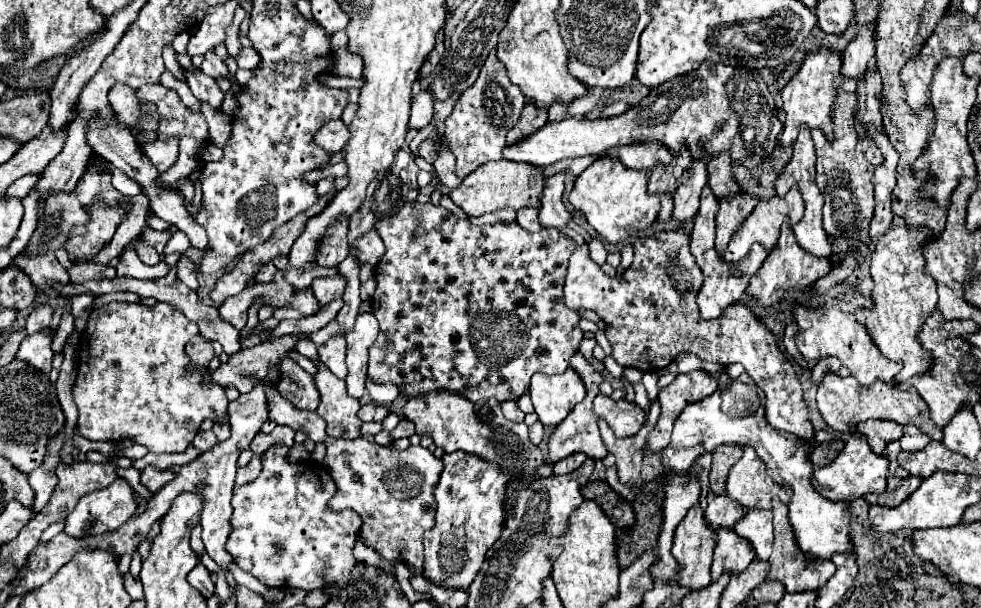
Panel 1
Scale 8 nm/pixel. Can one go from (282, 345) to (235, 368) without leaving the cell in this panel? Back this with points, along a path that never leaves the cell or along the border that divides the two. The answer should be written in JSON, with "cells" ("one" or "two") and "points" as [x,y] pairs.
{"cells":"one","points":[[245,368]]}

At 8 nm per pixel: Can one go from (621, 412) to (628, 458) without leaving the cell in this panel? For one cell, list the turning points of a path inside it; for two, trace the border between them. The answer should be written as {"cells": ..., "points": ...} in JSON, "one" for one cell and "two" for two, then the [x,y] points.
{"cells":"two","points":[[599,418],[604,418],[610,429],[614,432],[614,435],[619,438],[637,435],[645,423]]}

